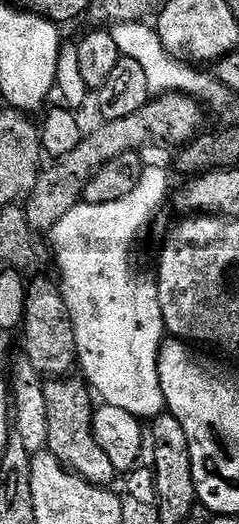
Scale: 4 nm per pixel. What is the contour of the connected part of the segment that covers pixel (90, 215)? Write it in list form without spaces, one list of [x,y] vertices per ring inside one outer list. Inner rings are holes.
[[[166,166],[143,167],[140,182],[128,196],[109,204],[88,205],[81,202],[68,212],[59,224],[53,226],[48,236],[52,240],[52,248],[62,276],[60,288],[65,307],[68,308],[69,318],[73,322],[73,332],[76,335],[79,371],[87,385],[105,405],[123,409],[139,420],[153,420],[165,411],[166,401],[159,384],[158,360],[159,349],[166,338],[166,325],[163,308],[160,306],[157,281],[153,279],[132,281],[128,302],[125,297],[128,290],[126,274],[130,266],[132,243],[151,222],[158,208],[169,199],[168,172]]]

